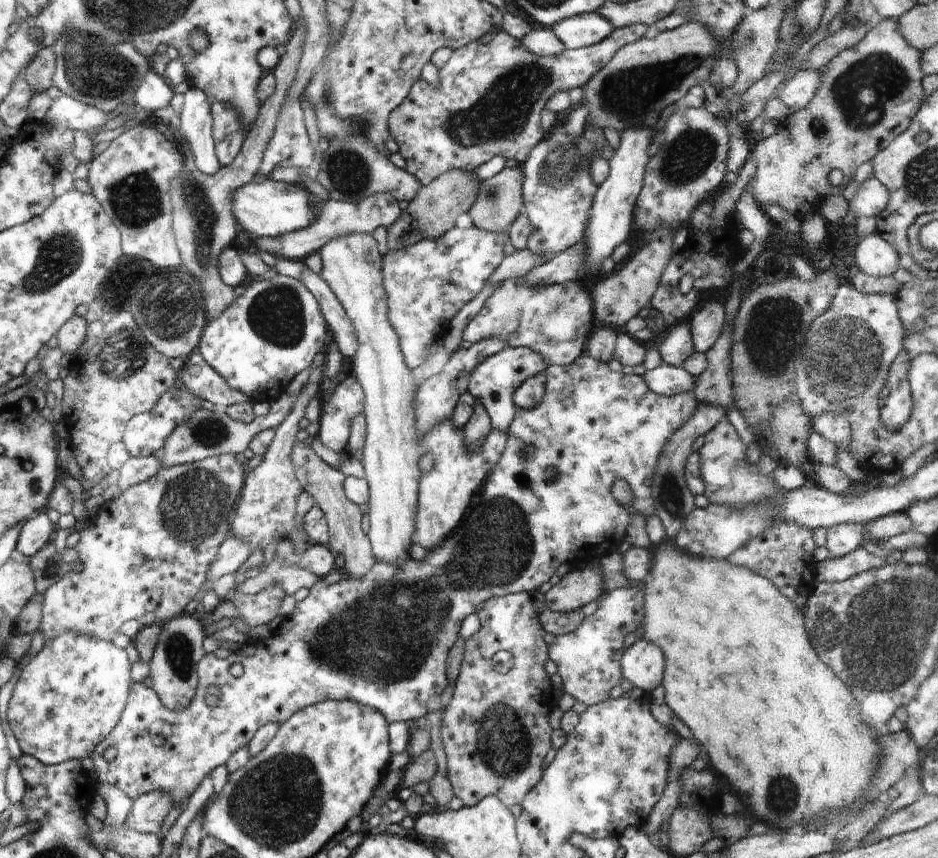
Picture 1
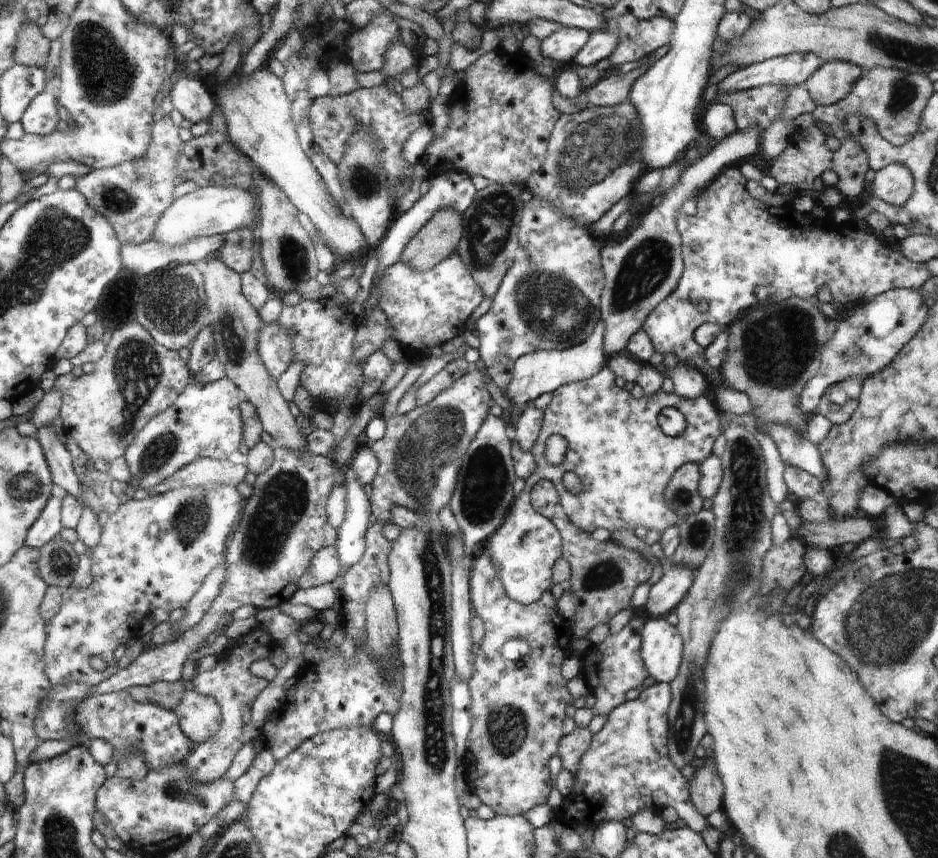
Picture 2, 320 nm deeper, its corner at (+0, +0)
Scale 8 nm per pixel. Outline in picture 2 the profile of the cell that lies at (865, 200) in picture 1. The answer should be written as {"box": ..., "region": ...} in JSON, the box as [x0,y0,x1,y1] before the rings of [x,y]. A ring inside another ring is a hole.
{"box":[868,163,913,206],"region":[[[902,163],[886,164],[878,169],[868,189],[868,194],[896,206],[902,206],[912,193],[913,176]]]}

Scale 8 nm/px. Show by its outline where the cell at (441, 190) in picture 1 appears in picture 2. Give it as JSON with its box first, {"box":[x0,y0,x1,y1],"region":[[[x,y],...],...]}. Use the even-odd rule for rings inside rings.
{"box":[401,209,463,273],"region":[[[452,209],[436,213],[401,252],[401,261],[419,273],[430,270],[457,250],[463,218]]]}

